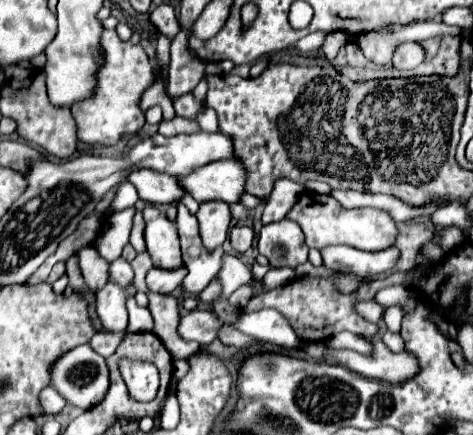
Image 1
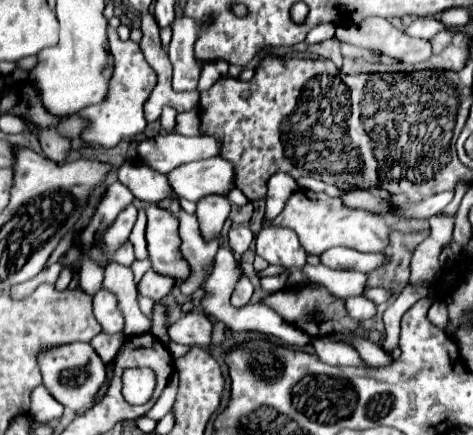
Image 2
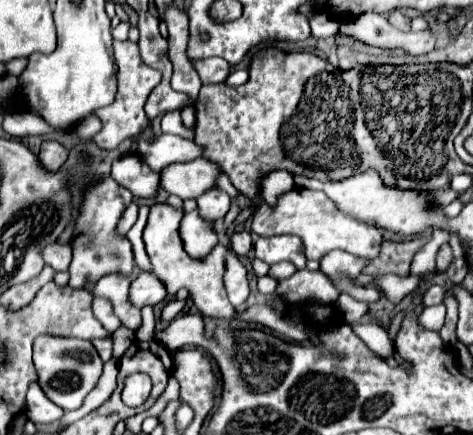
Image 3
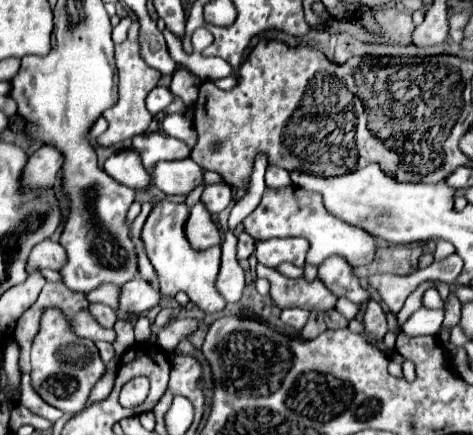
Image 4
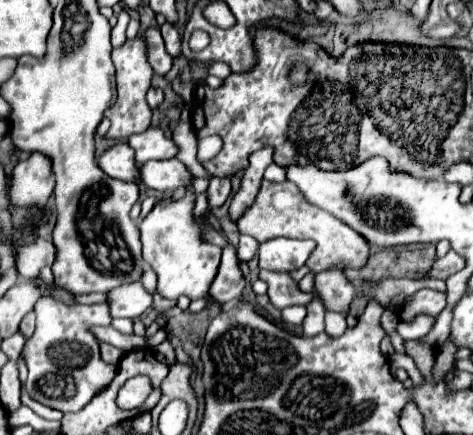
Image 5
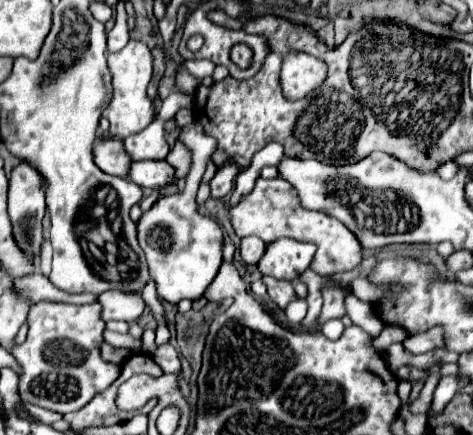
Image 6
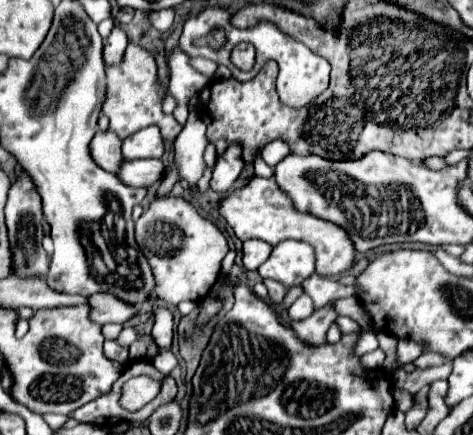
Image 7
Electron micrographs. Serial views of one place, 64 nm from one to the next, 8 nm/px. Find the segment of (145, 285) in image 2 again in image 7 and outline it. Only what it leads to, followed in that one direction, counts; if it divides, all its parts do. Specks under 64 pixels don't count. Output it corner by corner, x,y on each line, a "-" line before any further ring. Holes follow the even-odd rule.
102,292
92,294
90,306
92,306
92,320
96,320
98,324
108,324
108,322
124,324
138,314
138,310
132,304
126,304
114,294
102,294

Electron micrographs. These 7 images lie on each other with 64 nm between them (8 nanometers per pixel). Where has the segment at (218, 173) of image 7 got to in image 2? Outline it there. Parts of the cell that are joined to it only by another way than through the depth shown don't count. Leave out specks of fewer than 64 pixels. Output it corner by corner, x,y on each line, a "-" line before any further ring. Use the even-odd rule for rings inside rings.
206,196
198,202
196,216
198,216
200,230
202,230
202,236
206,242
220,238
220,232
222,232
222,226
226,222
228,214
230,214
228,198

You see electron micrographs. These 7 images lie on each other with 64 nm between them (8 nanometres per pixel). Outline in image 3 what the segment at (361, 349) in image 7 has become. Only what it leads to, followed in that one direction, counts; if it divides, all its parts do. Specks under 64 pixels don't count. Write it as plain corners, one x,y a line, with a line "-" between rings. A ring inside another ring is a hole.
436,304
436,306
424,308
424,312
420,314
418,322
424,328
430,328
430,330
436,330
438,332
444,326
444,318
446,318
446,306
444,304

